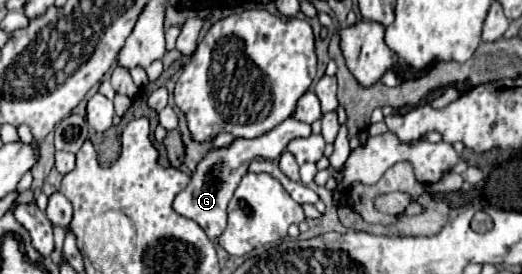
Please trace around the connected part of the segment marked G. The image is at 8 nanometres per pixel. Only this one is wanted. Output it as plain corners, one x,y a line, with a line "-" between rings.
295,117
285,119
279,127
275,127
275,131
269,131
267,135
261,135
259,139
235,139
235,143
229,149
213,149
195,169
191,183
175,197
173,201
173,209
195,221
205,233
207,237
213,241
223,233
223,227
227,227
227,203
231,199
231,195
235,193
235,187
239,185
241,177
247,173
247,165
257,157
265,157
265,159
275,159
279,157
289,141
297,139
297,137
309,137
311,135
311,125
297,121

